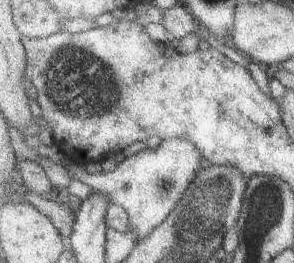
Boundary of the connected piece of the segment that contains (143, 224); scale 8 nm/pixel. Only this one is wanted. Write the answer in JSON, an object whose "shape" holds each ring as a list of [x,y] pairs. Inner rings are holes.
{"shape":[[[175,138],[161,141],[155,149],[146,148],[125,160],[113,171],[102,171],[96,175],[88,173],[83,165],[67,160],[62,163],[77,180],[77,183],[104,193],[114,204],[122,205],[129,214],[130,230],[137,236],[136,244],[147,239],[174,212],[186,189],[193,184],[201,172],[201,150],[188,139]]]}

